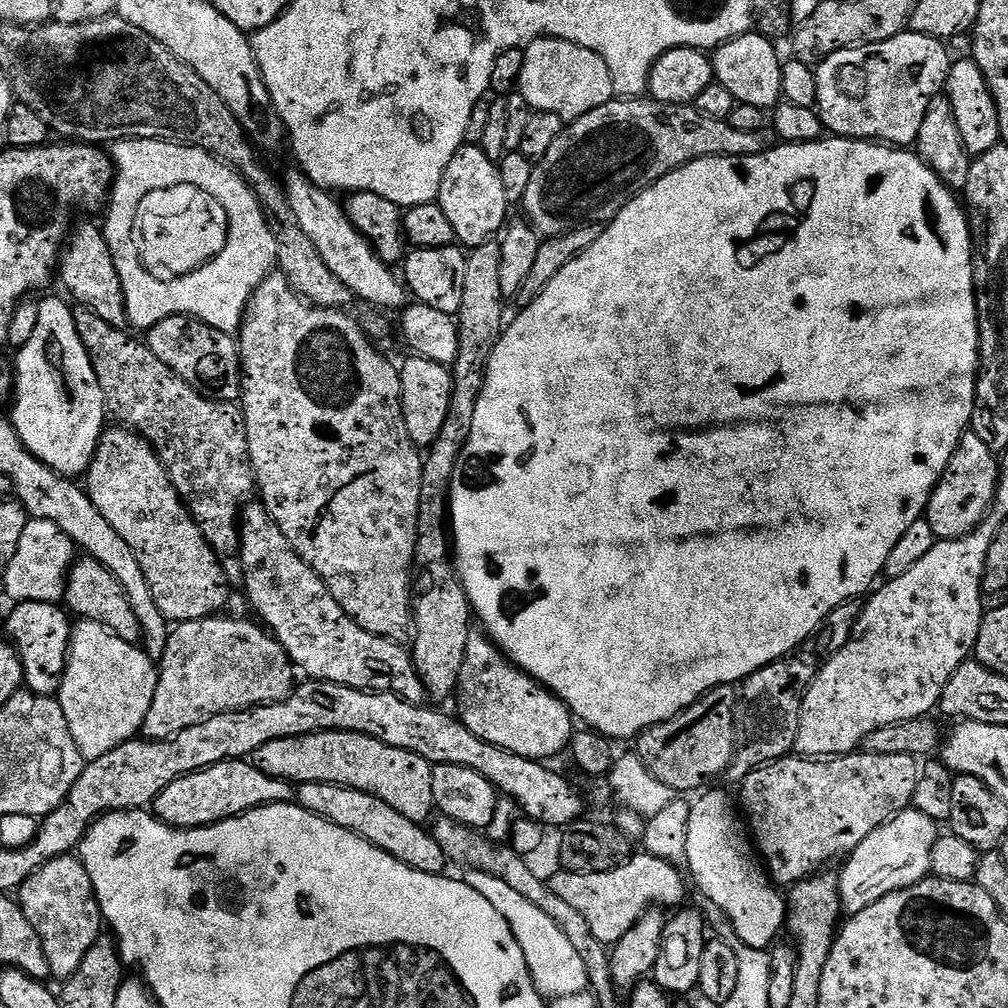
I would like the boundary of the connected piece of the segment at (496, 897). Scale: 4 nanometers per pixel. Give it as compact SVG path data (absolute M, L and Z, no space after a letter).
M469 871L466 879L471 888L478 890L478 894L482 894L482 898L486 898L486 902L490 902L490 906L494 906L502 918L506 918L514 938L518 938L518 946L522 946L522 954L526 954L530 978L541 996L554 1001L570 994L589 991L586 966L582 966L582 958L578 958L573 944L566 939L566 934L558 930L558 922L554 922L554 918L538 910L534 902L522 898L518 890L506 886L502 878L494 878L485 872Z

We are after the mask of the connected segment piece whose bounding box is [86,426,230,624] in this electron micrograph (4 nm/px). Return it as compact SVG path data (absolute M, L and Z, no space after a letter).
M123 426L105 427L86 473L86 491L106 522L134 550L158 610L176 624L204 620L225 611L230 585L220 559L201 534L184 499L172 485L156 449Z

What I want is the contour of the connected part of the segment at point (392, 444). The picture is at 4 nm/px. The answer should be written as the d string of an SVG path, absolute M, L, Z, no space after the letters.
M276 270L271 276L268 276L254 290L252 297L248 299L248 305L244 311L244 321L240 324L238 333L238 355L240 358L240 390L242 393L242 411L244 413L244 421L246 422L246 442L248 443L248 459L252 461L252 471L254 473L254 484L258 489L259 499L262 501L264 508L274 518L274 522L278 522L278 526L282 530L282 534L286 534L286 538L294 546L294 550L303 558L307 564L322 577L324 584L330 590L330 594L334 598L334 602L338 602L338 606L342 606L342 610L346 610L346 614L354 622L358 622L358 626L362 626L362 630L366 630L370 634L378 634L382 638L390 638L394 642L408 646L411 645L414 636L414 621L412 619L412 590L410 587L410 569L412 568L412 559L414 558L414 546L416 545L416 531L418 530L418 506L422 498L422 470L424 469L424 456L421 449L416 447L416 443L410 438L410 430L406 430L406 418L402 410L402 382L400 381L399 367L394 363L391 364L382 353L379 352L377 345L371 336L368 335L365 325L360 324L351 316L348 310L313 310L305 301L293 292L288 279L284 277L284 273Z

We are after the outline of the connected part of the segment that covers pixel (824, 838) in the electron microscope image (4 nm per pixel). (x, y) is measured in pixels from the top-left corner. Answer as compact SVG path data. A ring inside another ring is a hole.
M863 750L850 752L846 756L834 756L831 758L805 758L799 754L789 754L780 760L775 760L773 764L763 764L760 768L755 768L739 785L740 800L738 796L738 804L742 809L743 819L750 829L754 847L768 875L772 877L773 884L791 886L816 875L825 866L831 865L828 864L831 860L838 859L837 861L839 861L841 858L847 857L849 852L856 849L866 838L870 838L870 834L874 834L874 830L878 830L878 826L890 822L899 812L905 812L912 804L920 773L921 765L918 763L917 757L907 756L906 754L870 754Z

